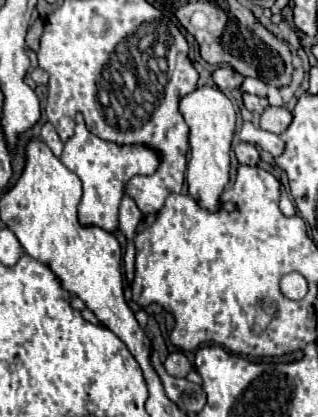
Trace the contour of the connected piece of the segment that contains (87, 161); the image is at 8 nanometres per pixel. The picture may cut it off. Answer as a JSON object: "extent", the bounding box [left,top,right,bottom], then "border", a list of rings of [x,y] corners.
{"extent":[60,114,160,232],"border":[[[76,114],[76,130],[74,136],[64,144],[64,152],[60,156],[62,164],[72,170],[82,180],[82,202],[78,206],[78,220],[82,226],[98,226],[106,232],[118,230],[118,208],[124,196],[126,182],[136,174],[154,174],[160,166],[160,154],[146,144],[114,144],[94,136],[86,124],[82,114]]]}

